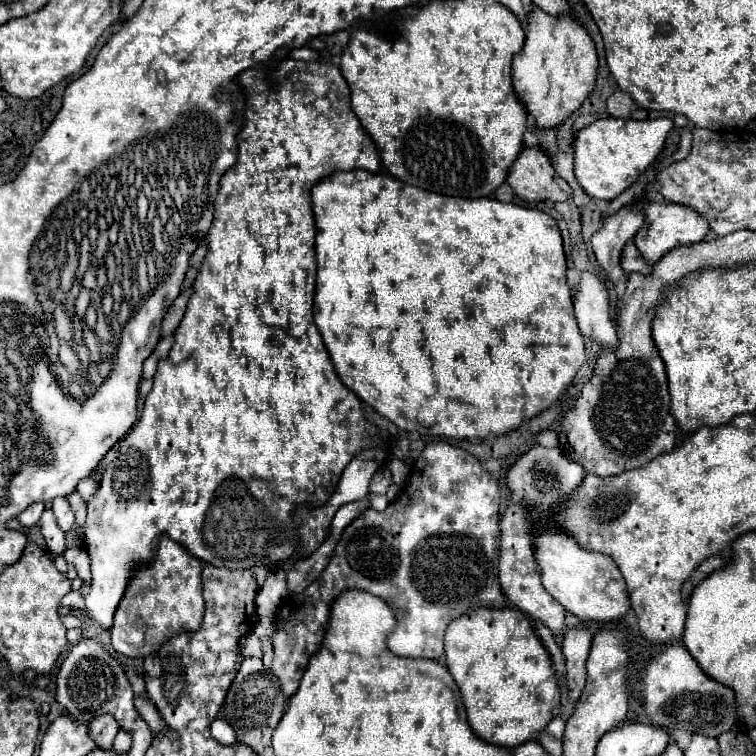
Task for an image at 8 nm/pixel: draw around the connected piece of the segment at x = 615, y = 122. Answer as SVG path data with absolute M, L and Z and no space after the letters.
M602 118L578 132L574 142L574 174L578 184L590 198L614 200L626 188L630 188L638 176L648 170L656 156L662 152L666 136L672 128L670 118L656 120L622 120L622 118Z

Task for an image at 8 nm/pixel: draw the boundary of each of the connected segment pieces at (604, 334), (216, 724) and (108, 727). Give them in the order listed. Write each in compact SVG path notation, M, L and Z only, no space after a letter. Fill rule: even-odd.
M582 272L580 286L574 290L572 300L582 336L594 338L606 348L616 348L616 324L610 320L610 304L604 282L592 272Z
M214 720L210 726L210 732L220 744L236 744L236 732L224 720Z
M106 714L106 716L94 718L88 724L88 730L90 730L90 736L100 750L110 750L112 742L114 742L114 736L118 734L120 728L116 726L116 720L110 714Z

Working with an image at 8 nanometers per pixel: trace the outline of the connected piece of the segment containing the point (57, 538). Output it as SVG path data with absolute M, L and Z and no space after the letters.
M46 508L42 518L40 518L40 532L42 532L44 540L46 540L46 552L48 552L50 560L54 560L56 556L60 556L66 550L64 532L56 526L56 518L54 518L50 508Z

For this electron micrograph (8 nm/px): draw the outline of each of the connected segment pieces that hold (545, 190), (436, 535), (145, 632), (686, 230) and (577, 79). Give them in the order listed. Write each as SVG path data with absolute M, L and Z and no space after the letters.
M524 148L520 152L508 174L508 184L526 202L566 202L572 198L572 188L556 174L550 158L540 148Z
M448 442L426 444L420 458L410 470L410 480L404 492L396 498L396 506L384 512L374 510L374 526L368 526L364 516L356 518L336 544L334 556L322 576L314 580L302 594L288 596L276 616L274 632L274 662L272 672L280 680L284 698L296 694L302 674L324 640L332 602L346 590L358 588L382 598L394 610L396 626L386 638L386 646L396 656L442 660L446 626L468 610L492 606L506 608L506 598L498 584L498 520L500 520L500 482L484 472L478 458L470 452L450 446Z
M168 536L160 538L160 548L158 556L144 568L136 570L116 614L114 614L114 624L110 628L112 634L112 646L116 654L126 656L126 658L146 658L158 648L172 640L174 636L182 632L194 632L200 628L204 618L204 600L202 600L202 564L198 558L190 556L180 544L170 540Z
M648 202L644 206L644 214L646 214L648 222L634 236L634 242L636 242L636 248L640 250L640 254L644 256L644 260L650 264L658 262L666 252L670 252L678 246L686 246L686 244L704 240L708 234L708 222L704 222L704 218L700 218L700 214L686 210L684 206L676 206L670 202Z
M534 8L526 26L526 42L512 64L512 84L518 100L528 108L536 128L560 126L594 90L598 56L592 38L572 16L550 16Z

